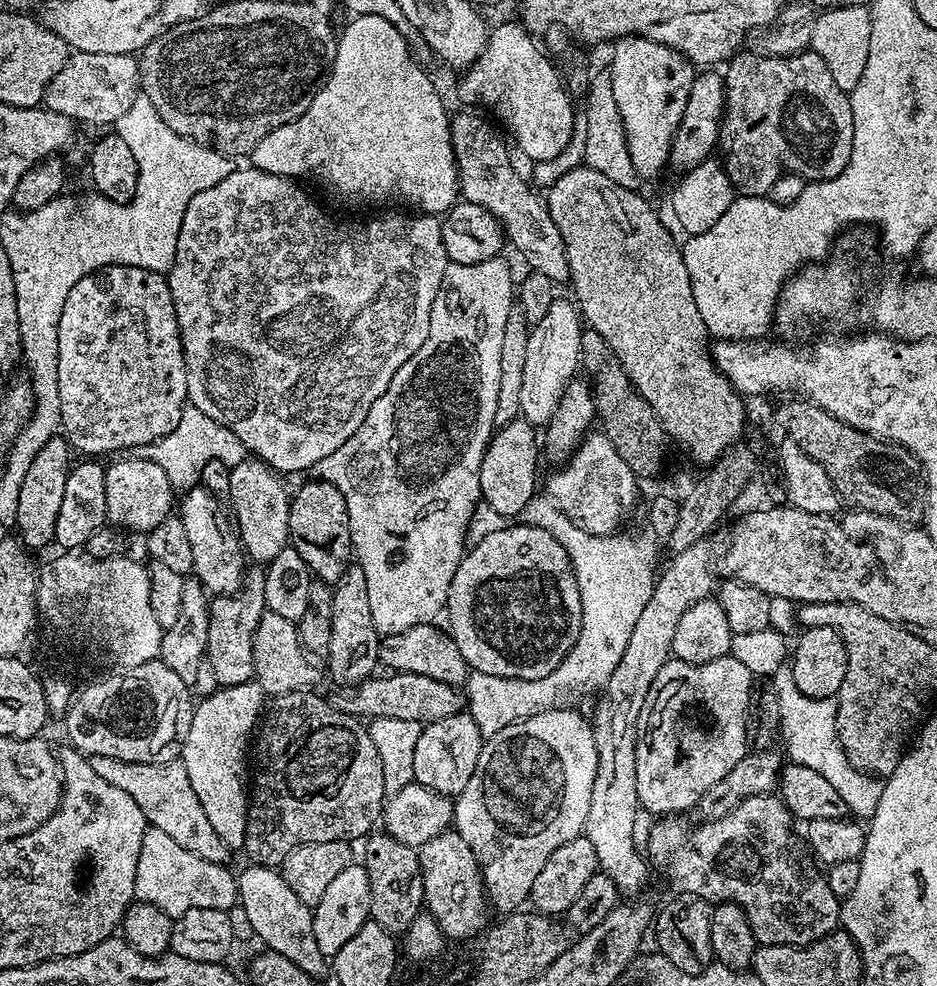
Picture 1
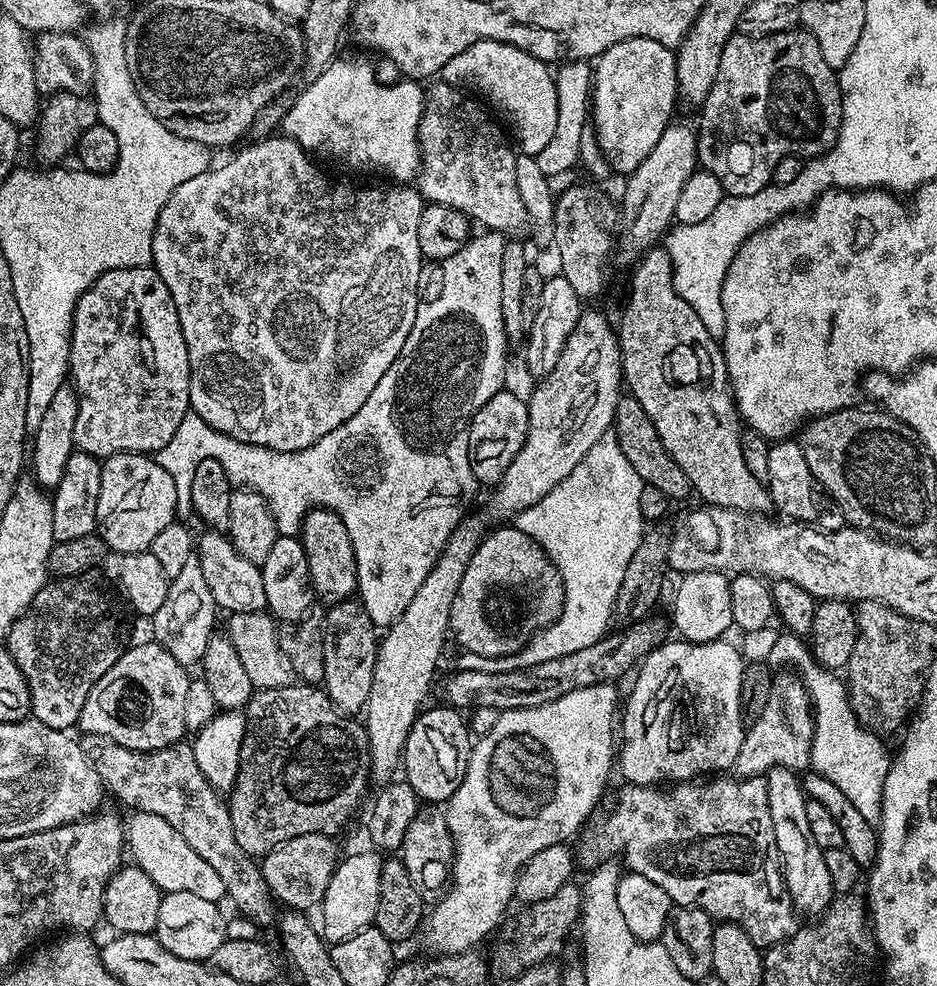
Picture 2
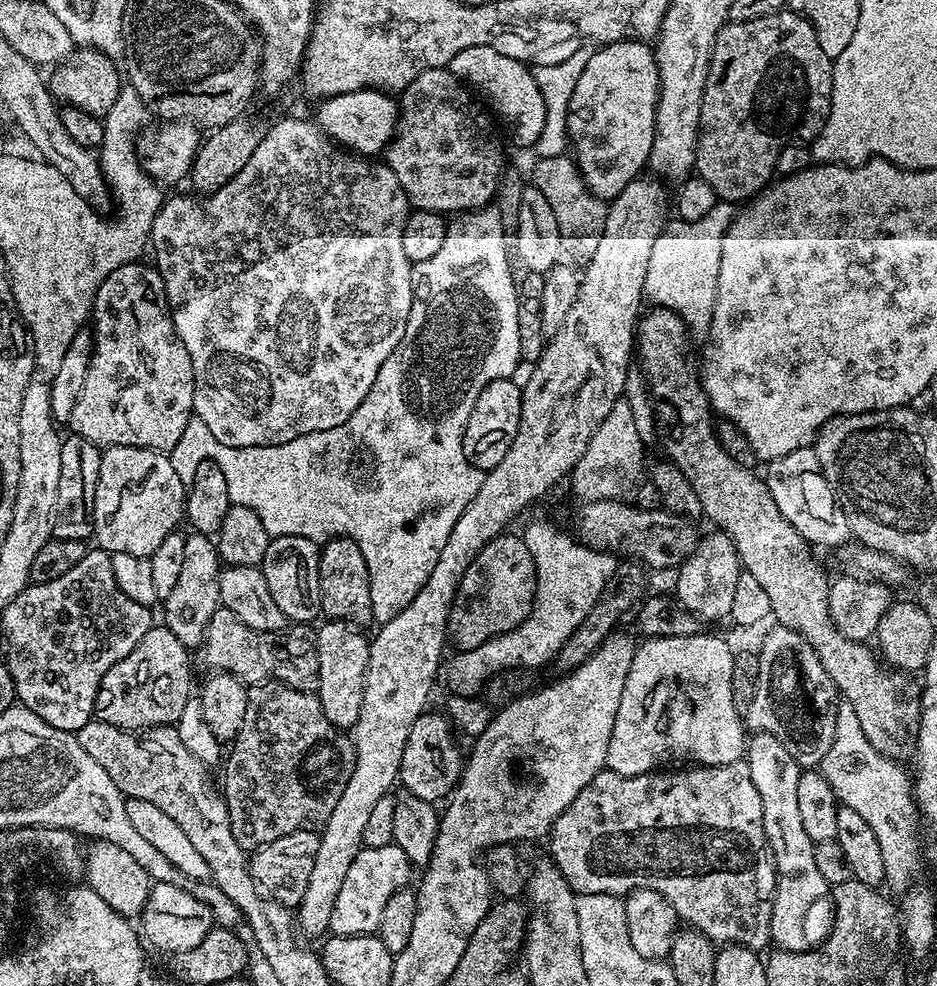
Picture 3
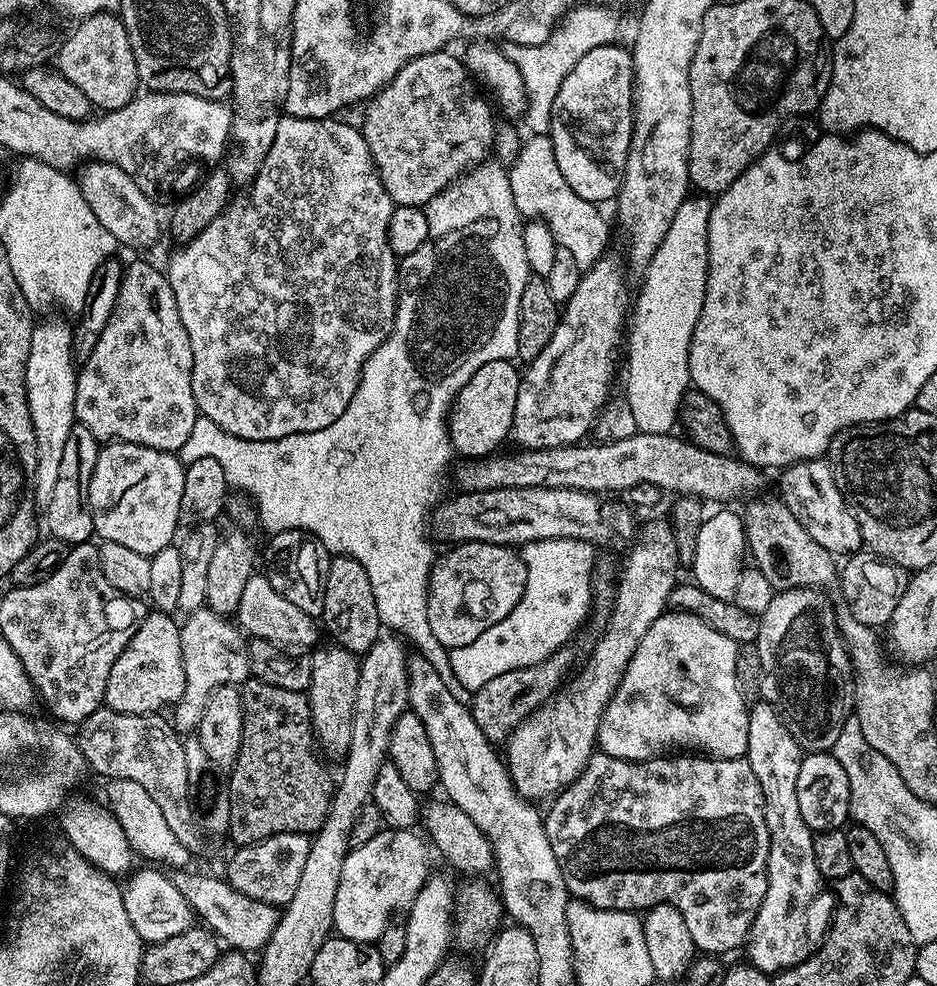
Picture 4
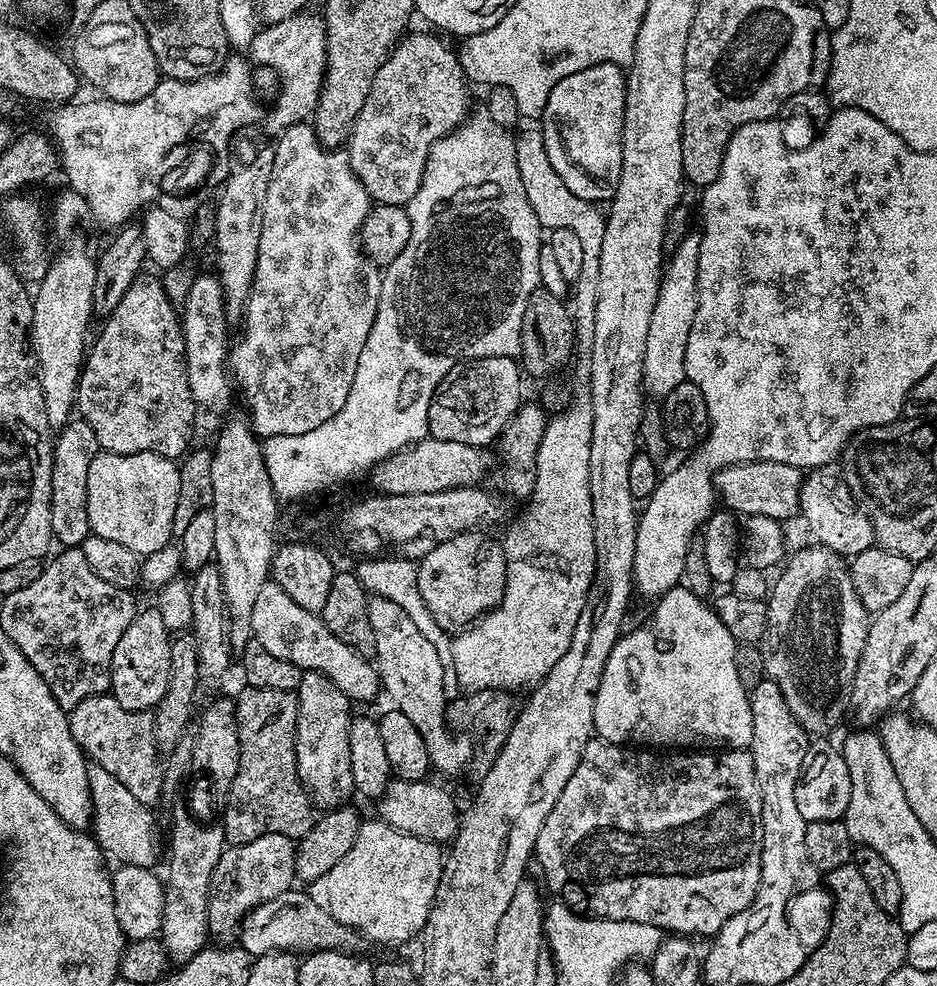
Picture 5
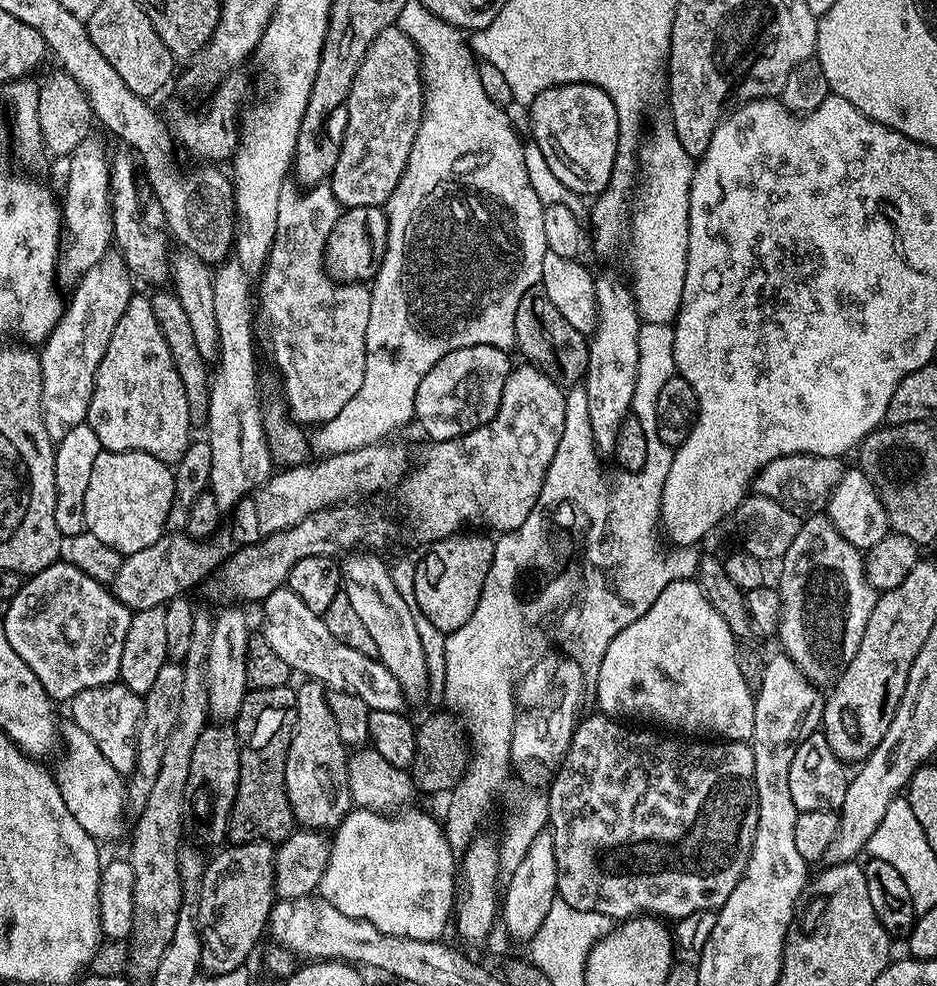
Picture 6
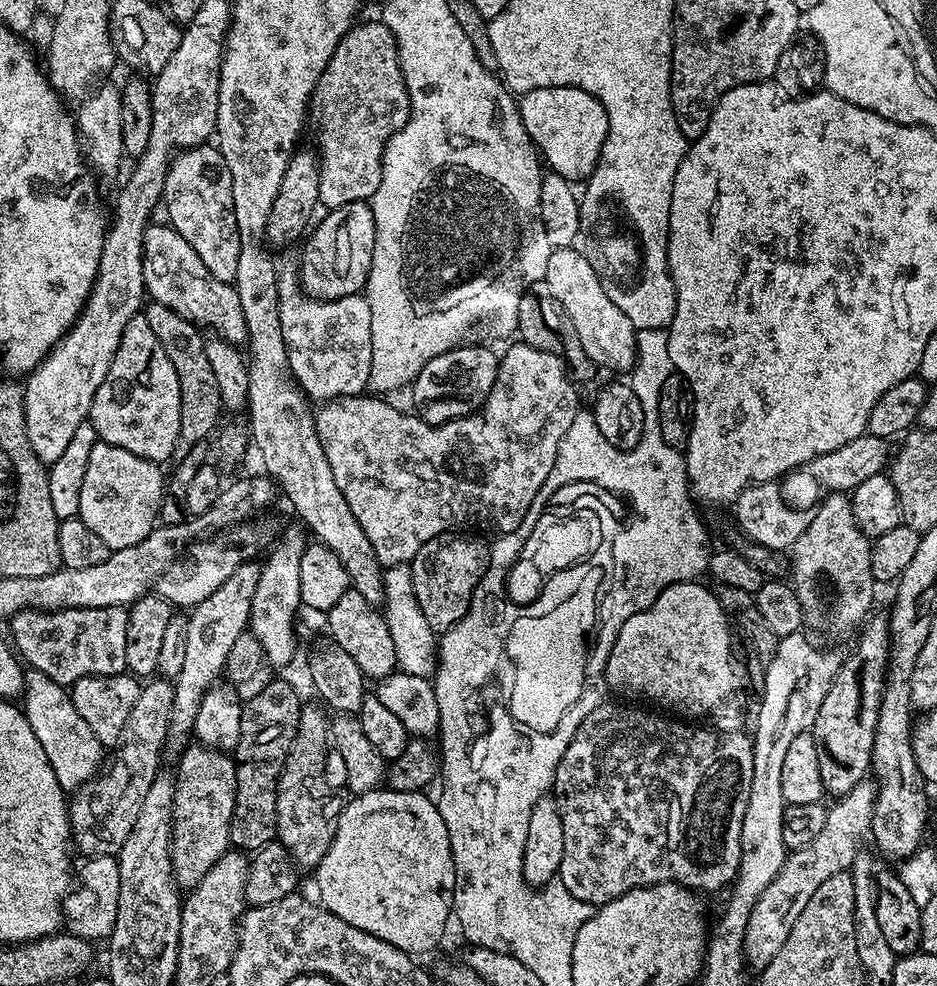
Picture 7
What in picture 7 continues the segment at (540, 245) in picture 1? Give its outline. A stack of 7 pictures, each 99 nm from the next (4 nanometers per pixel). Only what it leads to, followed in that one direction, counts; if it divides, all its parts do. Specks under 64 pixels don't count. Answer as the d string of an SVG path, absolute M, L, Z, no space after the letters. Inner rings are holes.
M379 19L365 24L353 23L338 42L328 68L320 75L310 99L310 120L316 123L316 140L320 143L320 204L331 210L359 200L371 201L382 180L382 158L388 140L408 121L410 98L402 74L394 34Z

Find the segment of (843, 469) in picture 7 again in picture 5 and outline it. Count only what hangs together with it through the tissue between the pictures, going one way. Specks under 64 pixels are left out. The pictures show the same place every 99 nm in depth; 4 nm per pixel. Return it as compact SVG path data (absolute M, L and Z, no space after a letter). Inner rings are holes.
M751 460L745 464L731 464L720 469L714 477L714 488L723 507L741 517L765 516L788 522L800 511L800 488L804 485L805 473L786 462Z

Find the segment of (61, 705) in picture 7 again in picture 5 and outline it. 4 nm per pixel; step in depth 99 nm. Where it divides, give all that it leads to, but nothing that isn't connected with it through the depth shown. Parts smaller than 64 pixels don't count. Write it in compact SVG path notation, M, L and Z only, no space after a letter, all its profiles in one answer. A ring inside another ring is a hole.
M94 763L88 766L88 785L92 799L90 828L96 843L120 864L152 868L156 860L156 828L148 813L151 812L149 805L138 802L138 798L134 798L134 794L130 794L130 790L126 790L126 786L114 778L114 774L109 774Z

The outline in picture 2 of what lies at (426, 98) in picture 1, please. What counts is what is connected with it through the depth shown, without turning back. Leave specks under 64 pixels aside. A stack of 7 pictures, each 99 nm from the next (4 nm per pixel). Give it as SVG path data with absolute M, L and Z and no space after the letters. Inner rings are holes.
M337 58L317 80L307 85L308 89L296 101L293 99L289 103L282 125L283 135L317 157L329 156L332 160L353 164L356 168L369 168L372 172L389 176L387 179L392 182L415 181L420 171L418 130L426 92L417 81L405 78L397 80L397 84L383 84L366 61Z

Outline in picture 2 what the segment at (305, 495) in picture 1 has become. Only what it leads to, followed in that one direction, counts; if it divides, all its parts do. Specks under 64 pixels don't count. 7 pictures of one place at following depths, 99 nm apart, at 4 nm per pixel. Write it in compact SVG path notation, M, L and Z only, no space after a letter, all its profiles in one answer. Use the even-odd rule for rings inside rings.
M311 508L300 525L298 539L304 543L306 550L306 562L310 566L310 582L315 599L325 600L325 605L328 606L353 599L358 592L356 559L346 522L342 522L342 518L338 518L338 514L334 514L329 508Z

